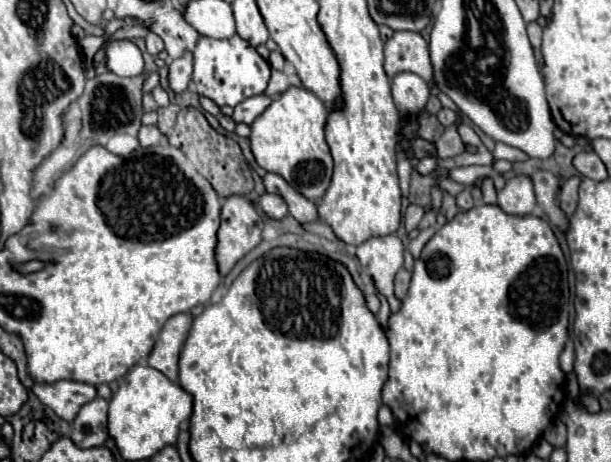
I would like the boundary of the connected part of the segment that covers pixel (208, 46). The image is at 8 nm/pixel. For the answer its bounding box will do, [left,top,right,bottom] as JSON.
[193,35,271,107]

